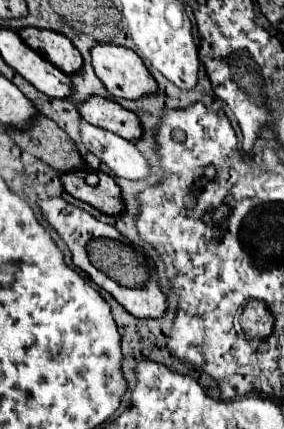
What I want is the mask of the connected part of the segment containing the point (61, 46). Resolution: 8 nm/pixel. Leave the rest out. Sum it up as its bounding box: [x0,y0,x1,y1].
[20,29,82,75]

